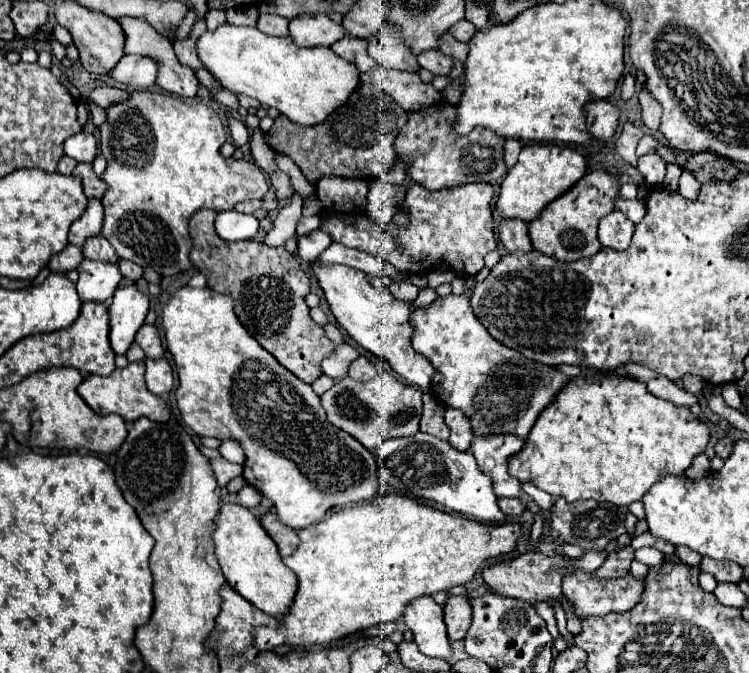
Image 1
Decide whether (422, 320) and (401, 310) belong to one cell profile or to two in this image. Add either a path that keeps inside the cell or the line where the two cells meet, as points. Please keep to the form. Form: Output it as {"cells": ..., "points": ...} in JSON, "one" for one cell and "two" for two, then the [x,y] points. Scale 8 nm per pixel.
{"cells":"two","points":[[429,359],[419,354],[412,347],[411,340],[414,334],[414,326],[411,324],[411,316],[414,314],[414,311],[434,303],[439,296]]}

